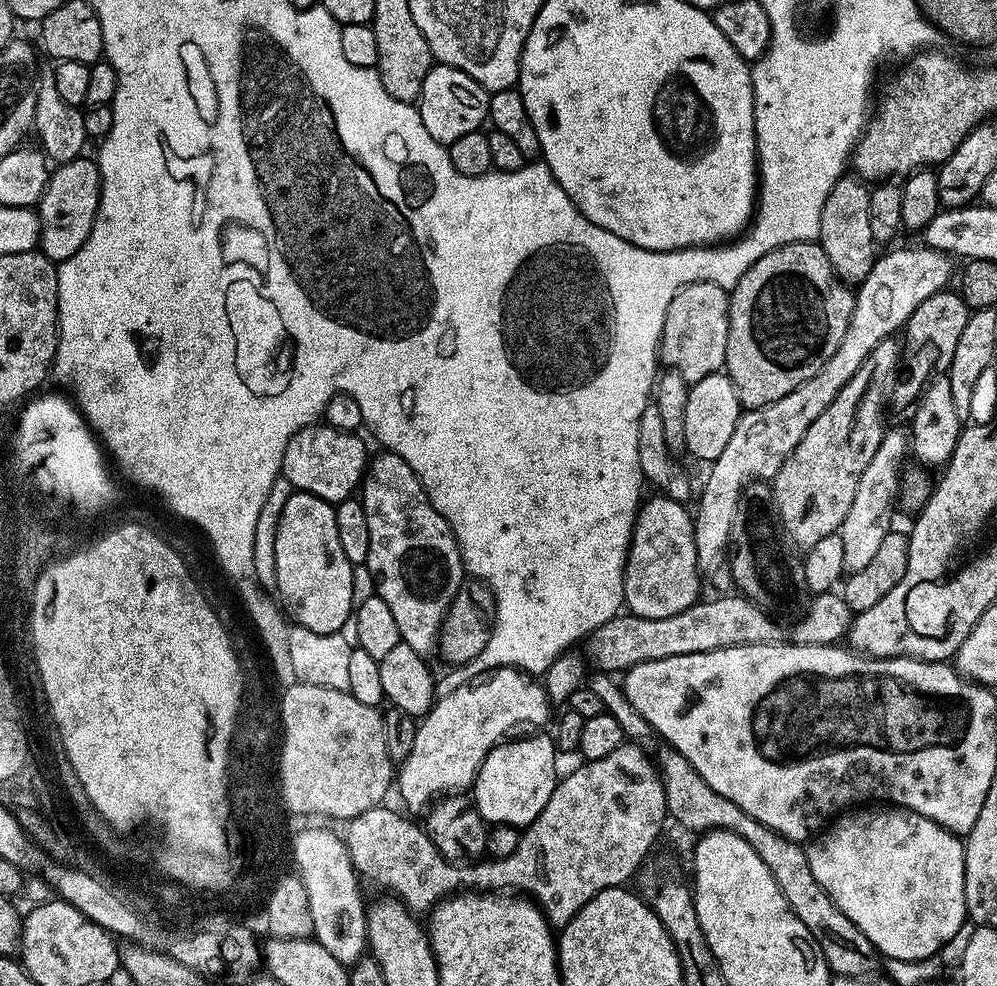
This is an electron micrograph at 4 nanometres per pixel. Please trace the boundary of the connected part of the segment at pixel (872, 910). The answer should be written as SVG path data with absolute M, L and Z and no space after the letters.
M860 806L855 810L845 811L835 823L825 827L807 845L806 851L810 871L814 878L818 878L818 886L822 886L822 890L826 890L826 894L830 894L832 901L840 907L842 914L846 914L846 918L850 918L850 922L854 922L854 926L858 926L858 930L866 934L881 957L889 956L892 960L928 960L931 956L935 957L941 946L950 942L950 938L954 938L954 934L958 934L958 930L966 922L968 911L964 897L964 840L922 814L895 806Z

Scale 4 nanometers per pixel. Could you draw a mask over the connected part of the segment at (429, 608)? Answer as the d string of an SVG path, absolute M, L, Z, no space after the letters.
M387 450L369 459L364 473L362 487L358 492L360 505L366 510L366 522L370 529L370 554L366 567L371 570L376 580L376 595L390 606L394 622L398 622L401 641L409 644L415 652L428 654L437 647L440 638L440 627L444 625L444 615L454 602L458 590L466 583L464 559L456 541L454 530L434 510L418 474L410 470L402 457Z

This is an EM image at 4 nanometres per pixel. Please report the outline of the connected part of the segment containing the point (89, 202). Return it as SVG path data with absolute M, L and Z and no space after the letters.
M81 154L72 161L66 161L51 169L48 185L38 205L40 218L39 251L46 259L63 262L78 250L90 238L90 230L96 221L96 211L100 201L100 167L95 159Z

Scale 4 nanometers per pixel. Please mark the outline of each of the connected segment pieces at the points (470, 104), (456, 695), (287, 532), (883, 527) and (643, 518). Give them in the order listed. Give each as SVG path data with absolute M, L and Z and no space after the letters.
M433 63L432 68L426 74L426 82L422 82L422 90L418 101L422 126L426 126L426 130L430 130L430 138L434 138L438 143L445 146L453 144L458 138L462 138L462 134L477 131L481 127L480 123L485 123L488 120L489 95L481 84L474 82L474 78L470 78L470 74L466 74L449 64Z
M498 668L466 686L458 686L458 690L437 699L431 710L417 723L414 747L398 768L400 796L404 799L403 807L409 813L420 811L423 813L437 798L460 794L471 789L476 782L478 770L486 756L490 754L490 750L494 750L505 740L519 737L529 730L543 729L540 727L547 722L548 715L554 708L544 692L543 683L532 684L532 680L531 675L521 672L518 668Z
M293 491L286 506L282 506L282 518L278 518L278 530L274 538L274 566L275 591L280 592L279 603L297 625L306 627L315 634L334 635L345 631L344 623L347 620L349 623L354 616L354 566L342 550L333 505L325 502L321 496Z
M889 427L882 442L878 442L878 450L874 450L874 458L870 458L870 466L862 470L862 478L858 478L858 491L854 494L854 503L850 506L850 514L846 514L838 533L842 538L845 573L866 570L867 564L874 558L874 553L880 549L882 538L886 538L886 534L893 531L892 503L897 503L902 469L905 467L904 455L907 457L909 452L909 433L905 429L903 432L900 428Z
M656 494L653 500L645 499L640 505L640 510L636 514L636 524L632 527L632 544L628 547L628 561L624 567L624 602L627 611L633 616L641 616L642 618L670 618L674 614L682 614L682 610L686 610L691 604L697 603L701 599L700 579L701 573L697 571L696 563L698 562L698 554L694 550L694 519L693 513L688 512L687 507L683 503L671 500L670 497L663 494Z

